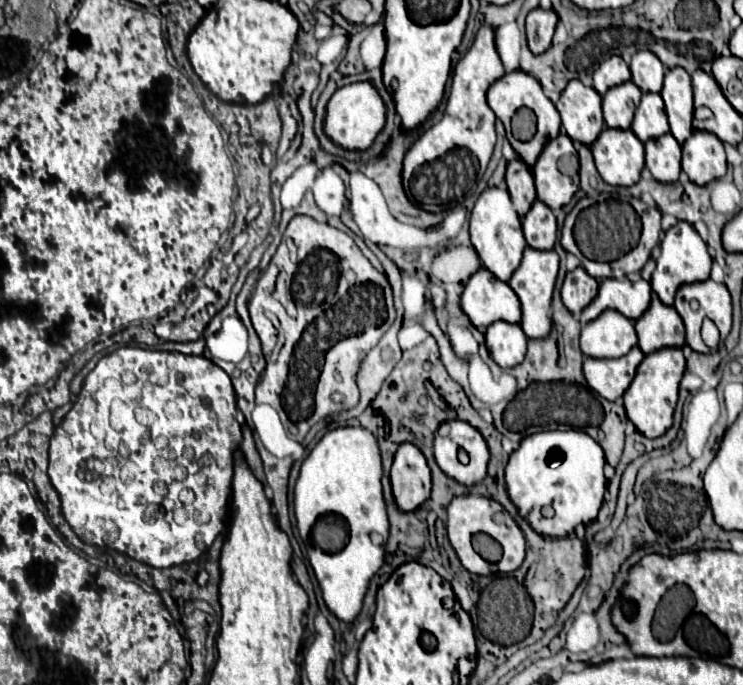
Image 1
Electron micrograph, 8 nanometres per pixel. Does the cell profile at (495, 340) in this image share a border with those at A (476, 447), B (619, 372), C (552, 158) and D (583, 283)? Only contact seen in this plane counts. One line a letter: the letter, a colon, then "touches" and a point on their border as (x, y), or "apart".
A: apart
B: apart
C: apart
D: apart

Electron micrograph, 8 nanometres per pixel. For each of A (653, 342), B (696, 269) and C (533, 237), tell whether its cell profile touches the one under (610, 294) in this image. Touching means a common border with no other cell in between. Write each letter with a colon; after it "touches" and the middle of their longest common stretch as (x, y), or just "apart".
A: touches (645, 309)
B: touches (651, 287)
C: apart

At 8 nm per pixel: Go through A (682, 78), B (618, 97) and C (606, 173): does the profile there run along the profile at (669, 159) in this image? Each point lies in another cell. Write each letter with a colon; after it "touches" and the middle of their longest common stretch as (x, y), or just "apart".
A: touches (675, 138)
B: apart
C: touches (644, 155)

